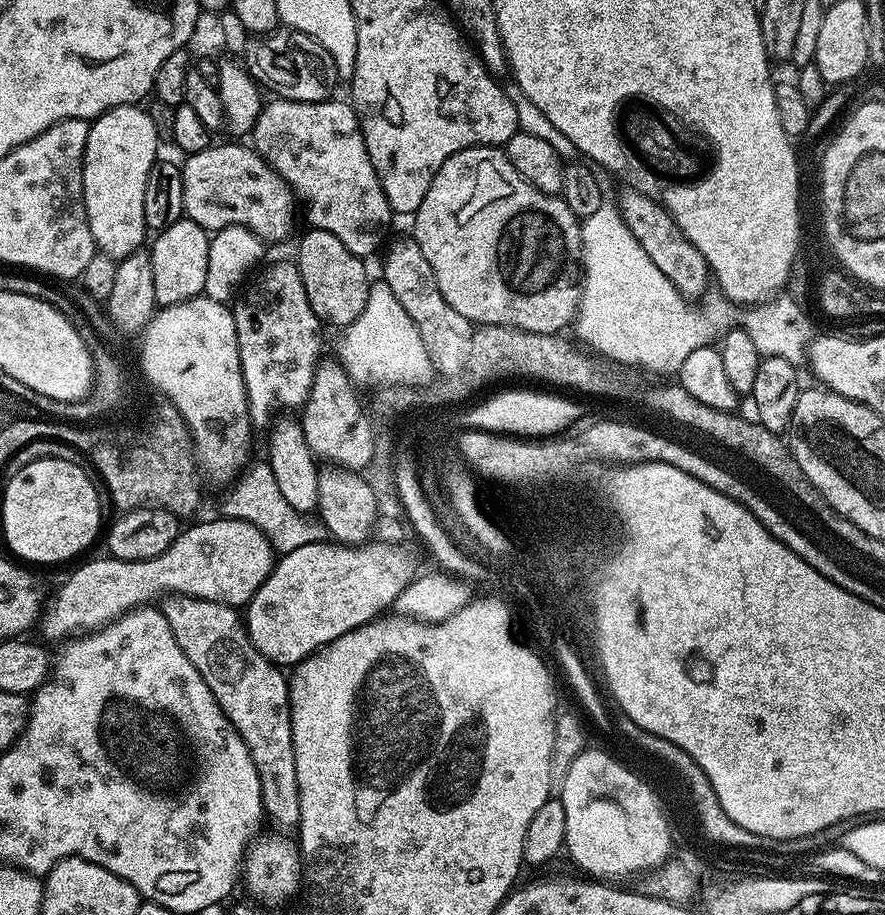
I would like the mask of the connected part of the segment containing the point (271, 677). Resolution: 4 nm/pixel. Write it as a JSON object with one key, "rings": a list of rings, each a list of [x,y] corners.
{"rings":[[[168,594],[159,601],[160,613],[166,618],[166,622],[170,622],[170,634],[174,634],[174,642],[178,642],[178,646],[182,646],[182,654],[186,654],[186,658],[190,658],[190,666],[194,666],[194,670],[198,670],[198,674],[202,674],[202,682],[206,682],[206,686],[210,686],[210,694],[214,694],[214,698],[218,702],[218,706],[226,714],[226,718],[234,726],[234,730],[242,738],[242,742],[246,746],[246,750],[250,754],[250,758],[254,762],[254,766],[260,775],[260,789],[262,790],[262,802],[264,803],[264,815],[270,821],[274,820],[281,824],[281,829],[292,830],[300,823],[300,795],[298,794],[298,774],[294,770],[294,742],[292,741],[292,707],[288,704],[288,686],[289,677],[284,676],[279,667],[273,664],[271,660],[261,654],[256,649],[254,642],[248,636],[248,630],[243,619],[236,617],[237,609],[231,604],[223,604],[222,602],[210,602],[202,598],[194,598],[193,596],[183,596],[181,594]]]}

